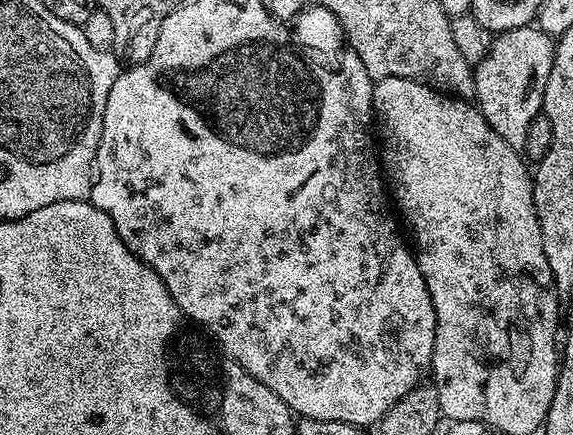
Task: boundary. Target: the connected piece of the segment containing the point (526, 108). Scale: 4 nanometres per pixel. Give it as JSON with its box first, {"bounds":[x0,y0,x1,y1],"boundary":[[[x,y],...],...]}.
{"bounds":[473,24,557,149],"boundary":[[[525,24],[515,30],[496,33],[491,50],[473,69],[475,107],[481,117],[507,142],[507,146],[524,149],[527,142],[527,126],[542,115],[543,90],[547,90],[547,78],[551,74],[551,62],[557,53],[554,37],[533,24]]]}

